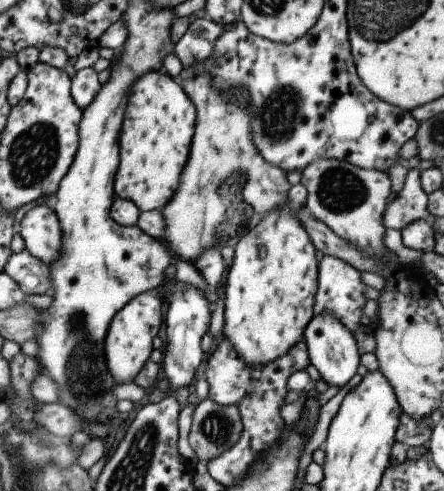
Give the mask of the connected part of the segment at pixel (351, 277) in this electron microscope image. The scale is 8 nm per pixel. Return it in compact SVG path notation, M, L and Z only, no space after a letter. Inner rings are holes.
M320 255L318 258L316 295L314 295L313 316L333 313L352 333L360 326L361 309L366 301L363 295L366 287L360 281L359 271L341 259Z

